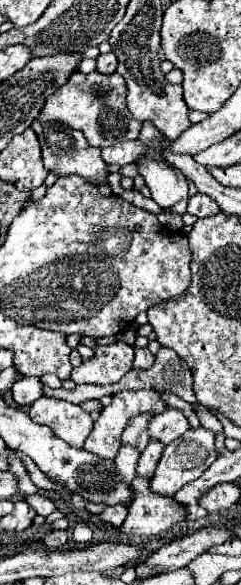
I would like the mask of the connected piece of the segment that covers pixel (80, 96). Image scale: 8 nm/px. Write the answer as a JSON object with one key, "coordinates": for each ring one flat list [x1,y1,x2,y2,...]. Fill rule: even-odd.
{"coordinates":[[73,72,67,80,65,86,57,88,45,102,43,110,39,112,39,122,61,122,73,130,81,130,87,138,87,142,91,146,97,148,105,148,105,146,113,146,117,142,125,142,125,140,137,140,139,130,141,130,141,122,133,120,133,116,129,116,129,110,125,106,125,96,127,96,127,86,125,86,125,78,115,74,99,74,99,72,91,72,91,74,83,74,83,72]]}

